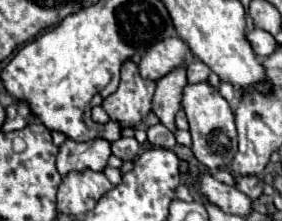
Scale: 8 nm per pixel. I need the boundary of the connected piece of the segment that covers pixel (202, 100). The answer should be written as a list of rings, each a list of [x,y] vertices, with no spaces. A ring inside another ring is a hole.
[[[207,82],[187,84],[183,90],[183,110],[187,114],[191,136],[193,136],[193,154],[199,162],[203,162],[209,170],[231,168],[233,156],[237,154],[237,128],[235,116],[229,108],[227,100],[219,94],[217,88],[211,88]]]

